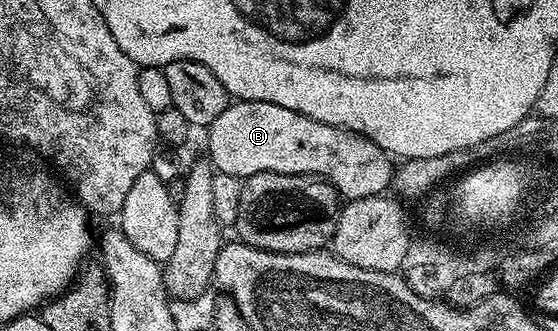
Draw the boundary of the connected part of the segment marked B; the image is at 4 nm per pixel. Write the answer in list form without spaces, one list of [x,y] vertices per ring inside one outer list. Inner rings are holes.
[[[246,99],[229,102],[224,111],[216,114],[216,120],[207,128],[206,135],[209,155],[207,158],[213,168],[222,173],[237,175],[242,181],[263,171],[287,175],[315,175],[327,179],[345,200],[350,200],[387,192],[394,170],[394,163],[388,152],[374,145],[374,141],[370,141],[366,136],[334,125],[326,125],[322,121],[314,121],[302,113],[282,109],[282,105],[266,101]]]

